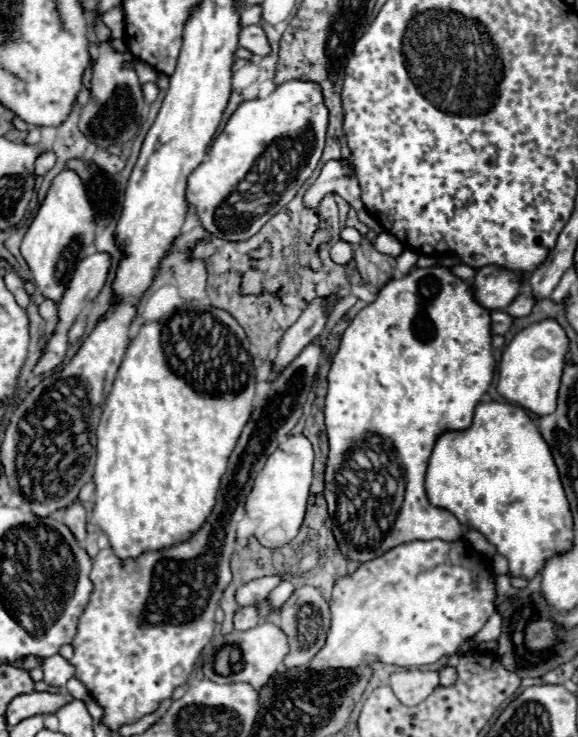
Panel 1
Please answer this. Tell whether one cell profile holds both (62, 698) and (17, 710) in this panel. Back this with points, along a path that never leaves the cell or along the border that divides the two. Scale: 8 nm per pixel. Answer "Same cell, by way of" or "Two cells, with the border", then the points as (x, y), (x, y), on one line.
Same cell, by way of (38, 701)

